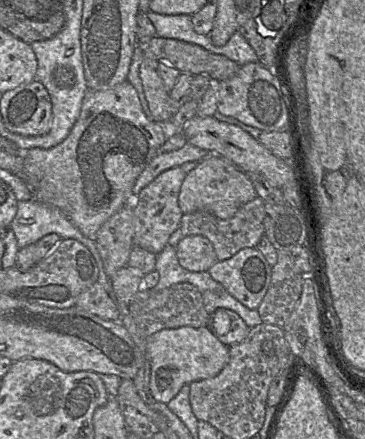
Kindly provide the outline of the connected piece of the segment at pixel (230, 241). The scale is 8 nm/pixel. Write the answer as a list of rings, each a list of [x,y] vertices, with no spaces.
[[[257,196],[255,199],[244,204],[235,215],[229,219],[219,219],[204,211],[183,214],[180,229],[183,237],[189,235],[202,235],[206,237],[211,241],[214,247],[217,260],[227,260],[243,248],[255,248],[261,236],[265,234],[263,225],[265,204],[265,201]]]

